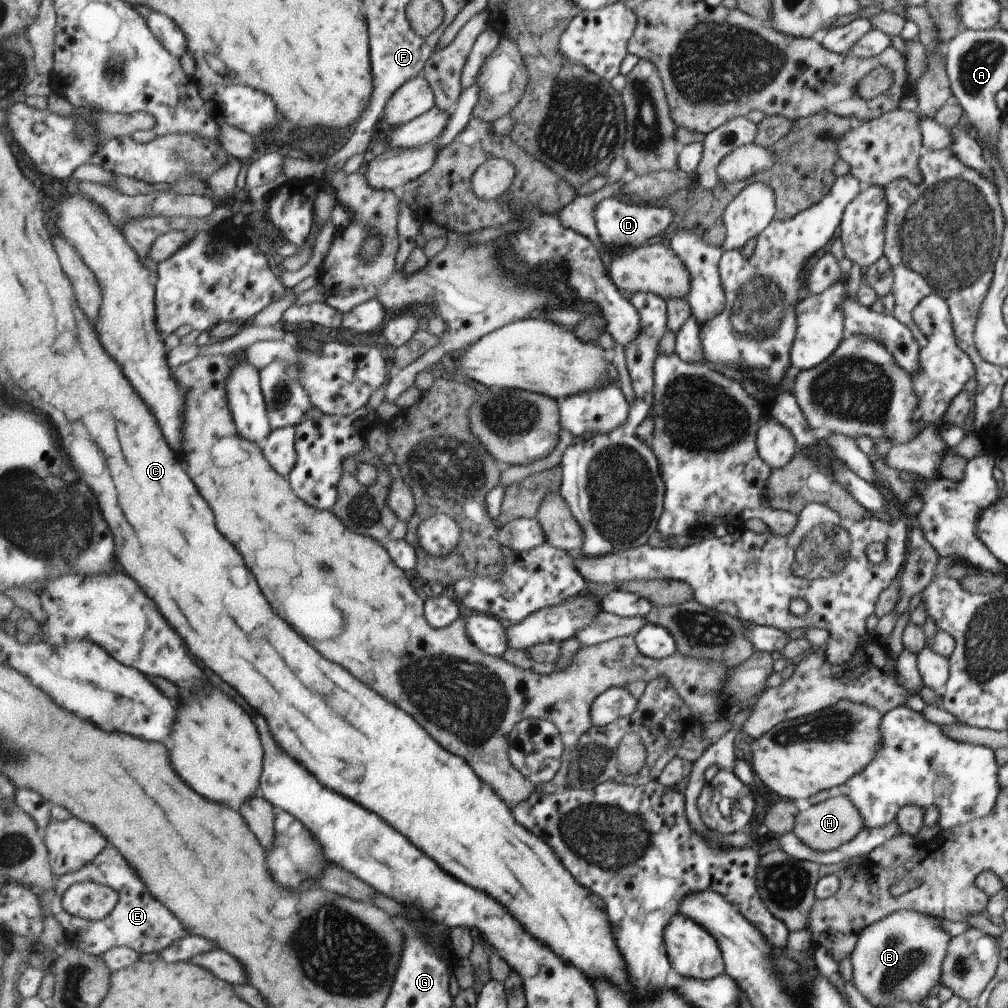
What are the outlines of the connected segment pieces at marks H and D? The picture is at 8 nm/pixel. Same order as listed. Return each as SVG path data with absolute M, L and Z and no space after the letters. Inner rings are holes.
M833 792L827 800L798 811L792 833L809 848L825 851L849 842L862 828L864 828L862 816L849 797Z
M615 197L601 201L595 213L599 234L609 250L638 249L647 245L649 238L662 235L672 219L670 210L665 207L637 205L623 202Z

